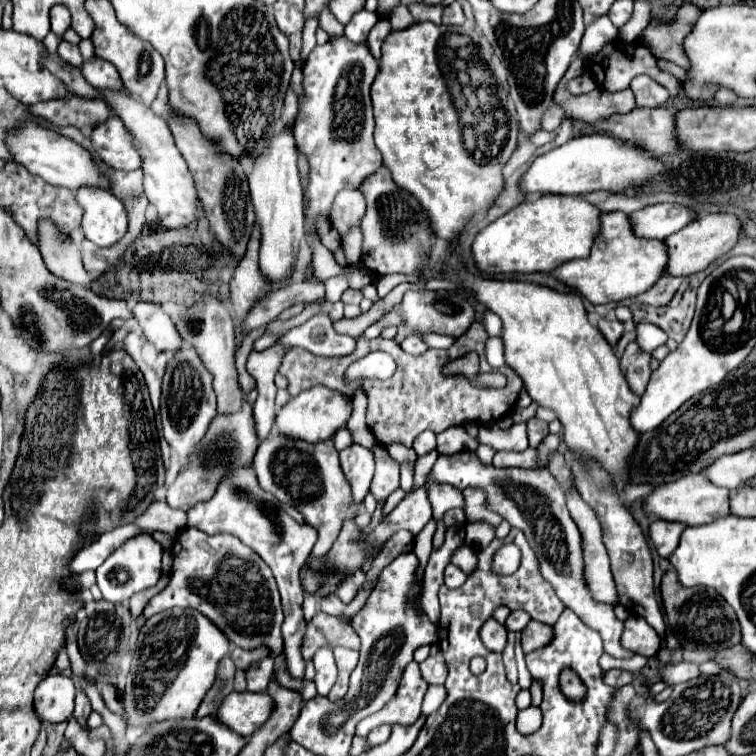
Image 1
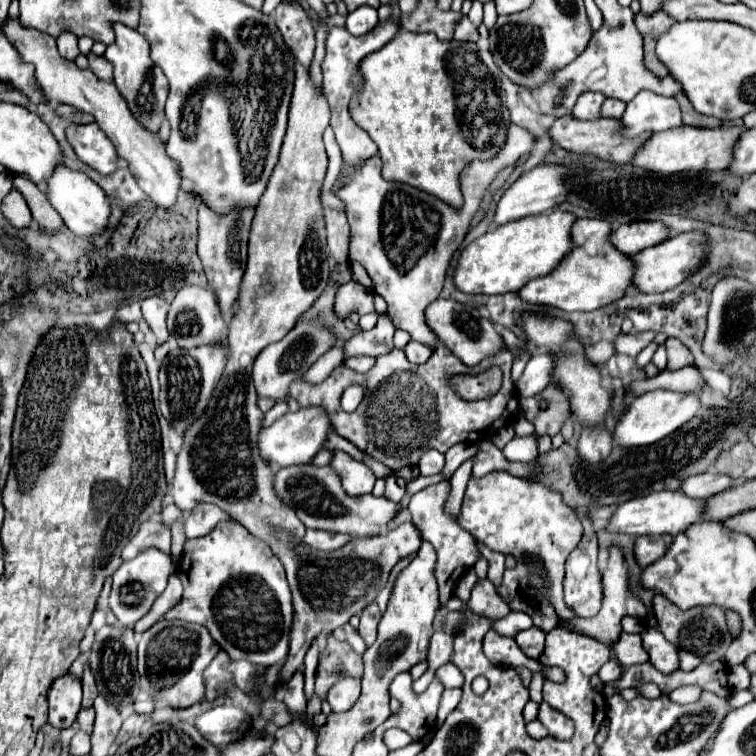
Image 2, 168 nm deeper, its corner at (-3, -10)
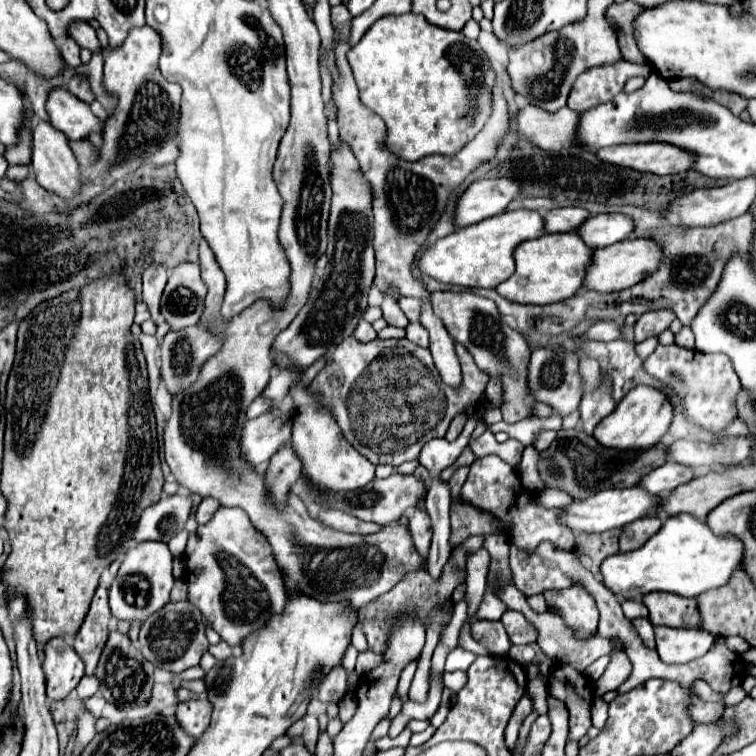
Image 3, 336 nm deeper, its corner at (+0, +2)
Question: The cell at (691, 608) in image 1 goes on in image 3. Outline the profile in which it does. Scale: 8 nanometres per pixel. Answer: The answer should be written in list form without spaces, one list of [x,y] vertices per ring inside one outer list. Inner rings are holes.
[[[651,592],[649,596],[643,596],[643,604],[649,608],[649,620],[653,626],[699,626],[695,598],[683,598],[667,592]]]

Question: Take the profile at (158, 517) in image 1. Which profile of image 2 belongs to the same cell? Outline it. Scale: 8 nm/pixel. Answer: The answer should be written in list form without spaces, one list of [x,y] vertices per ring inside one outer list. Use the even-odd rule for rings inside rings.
[[[168,504],[168,506],[162,508],[162,512],[160,512],[160,522],[162,522],[162,524],[172,526],[172,524],[178,522],[178,520],[182,520],[182,510],[180,510],[180,508],[176,508],[174,504]]]

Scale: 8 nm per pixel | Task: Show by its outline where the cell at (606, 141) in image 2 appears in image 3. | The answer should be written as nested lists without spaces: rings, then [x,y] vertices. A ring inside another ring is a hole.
[[[527,104],[517,112],[515,126],[519,138],[529,140],[533,146],[543,150],[571,150],[573,144],[573,122],[577,122],[577,112],[561,108],[555,114],[545,112]]]

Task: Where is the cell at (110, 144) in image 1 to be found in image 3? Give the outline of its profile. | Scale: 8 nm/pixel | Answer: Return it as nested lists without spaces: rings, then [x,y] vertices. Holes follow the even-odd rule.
[[[55,88],[47,98],[49,122],[63,132],[69,140],[87,138],[91,132],[101,132],[103,122],[91,112],[89,104],[67,92],[67,88]]]

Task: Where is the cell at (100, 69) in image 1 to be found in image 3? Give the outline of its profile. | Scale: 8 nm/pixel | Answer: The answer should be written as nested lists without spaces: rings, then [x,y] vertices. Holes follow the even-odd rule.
[[[73,20],[73,22],[69,24],[67,34],[69,34],[81,48],[89,48],[91,52],[95,52],[95,50],[101,48],[101,46],[99,46],[99,40],[97,40],[97,36],[95,36],[95,30],[93,30],[93,28],[89,26],[89,22],[85,22],[85,20]]]

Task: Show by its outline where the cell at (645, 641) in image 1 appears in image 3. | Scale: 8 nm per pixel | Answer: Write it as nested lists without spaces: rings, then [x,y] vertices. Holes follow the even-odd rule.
[[[655,628],[657,652],[667,664],[685,664],[701,658],[715,642],[715,636],[703,628]]]

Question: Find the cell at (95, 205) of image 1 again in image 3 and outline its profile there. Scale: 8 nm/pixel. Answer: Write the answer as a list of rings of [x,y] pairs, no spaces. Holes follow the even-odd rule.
[[[37,120],[35,126],[33,126],[33,154],[31,154],[31,160],[33,160],[33,172],[35,172],[35,178],[37,182],[57,194],[57,196],[63,196],[63,198],[73,198],[79,188],[81,188],[81,178],[79,178],[79,164],[77,164],[77,158],[73,156],[71,148],[69,148],[69,142],[65,138],[65,134],[57,132],[49,122],[45,120]]]

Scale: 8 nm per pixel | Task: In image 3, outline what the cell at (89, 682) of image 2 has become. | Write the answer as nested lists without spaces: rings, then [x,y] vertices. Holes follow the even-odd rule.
[[[99,582],[97,592],[91,600],[89,612],[79,628],[79,632],[73,638],[73,648],[85,662],[85,674],[93,674],[99,662],[99,656],[103,652],[103,646],[109,636],[109,620],[111,620],[111,610],[109,610],[109,590],[103,582]]]

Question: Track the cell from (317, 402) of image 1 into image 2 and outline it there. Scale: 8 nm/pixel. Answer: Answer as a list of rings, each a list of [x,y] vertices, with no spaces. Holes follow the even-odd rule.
[[[322,406],[300,408],[298,412],[288,412],[282,418],[278,418],[272,426],[264,428],[260,432],[258,446],[262,456],[272,464],[274,470],[282,466],[292,466],[292,464],[306,464],[324,448],[330,426],[332,426],[330,416]]]

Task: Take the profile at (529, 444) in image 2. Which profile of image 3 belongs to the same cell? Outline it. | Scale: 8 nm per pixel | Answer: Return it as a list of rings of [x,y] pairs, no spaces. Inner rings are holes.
[[[531,446],[525,448],[523,452],[523,460],[521,460],[521,466],[519,466],[519,476],[521,476],[521,482],[525,484],[527,490],[535,492],[535,490],[543,490],[545,486],[541,484],[541,478],[539,478],[539,472],[537,472],[537,458],[539,458],[539,452]]]

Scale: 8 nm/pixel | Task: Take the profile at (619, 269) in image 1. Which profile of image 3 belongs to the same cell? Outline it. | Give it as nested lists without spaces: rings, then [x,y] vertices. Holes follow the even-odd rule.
[[[557,208],[549,210],[543,216],[543,230],[551,232],[545,236],[539,236],[535,240],[521,242],[515,252],[515,272],[505,282],[501,282],[495,290],[517,304],[551,304],[565,298],[571,298],[581,288],[581,276],[585,272],[585,260],[589,260],[589,248],[581,244],[581,238],[577,236],[577,224],[585,220],[589,212],[583,208]]]

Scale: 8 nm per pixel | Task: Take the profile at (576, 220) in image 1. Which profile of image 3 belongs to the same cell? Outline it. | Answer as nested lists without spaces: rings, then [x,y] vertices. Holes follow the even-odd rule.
[[[533,210],[503,212],[493,218],[485,218],[473,226],[451,232],[437,240],[419,258],[419,270],[441,282],[461,288],[495,288],[513,274],[513,248],[519,242],[541,236],[541,214]]]

